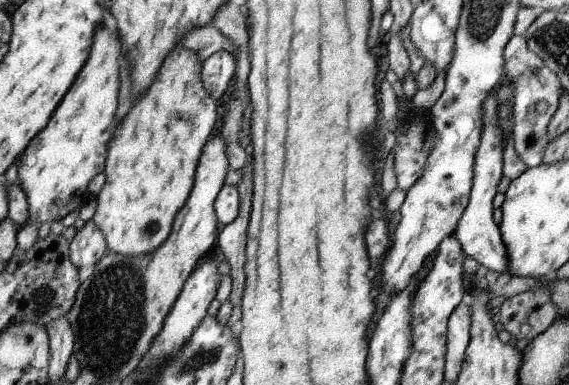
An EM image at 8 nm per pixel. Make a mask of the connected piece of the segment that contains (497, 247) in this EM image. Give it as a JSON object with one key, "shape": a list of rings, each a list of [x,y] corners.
{"shape":[[[496,88],[492,90],[481,106],[483,127],[481,130],[480,144],[476,151],[476,158],[473,170],[473,185],[469,196],[469,203],[464,209],[454,235],[462,247],[463,253],[474,260],[477,260],[483,270],[492,269],[497,273],[508,274],[508,257],[505,244],[502,242],[502,235],[499,226],[492,218],[492,200],[498,192],[497,186],[502,180],[502,154],[503,154],[503,130],[498,118],[499,100],[497,99]]]}

